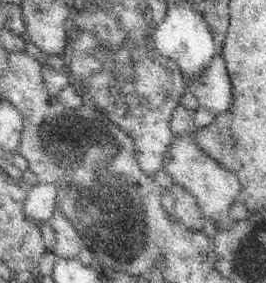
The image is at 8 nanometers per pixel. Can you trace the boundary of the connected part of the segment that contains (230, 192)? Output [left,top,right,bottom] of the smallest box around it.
[160,130,239,229]

